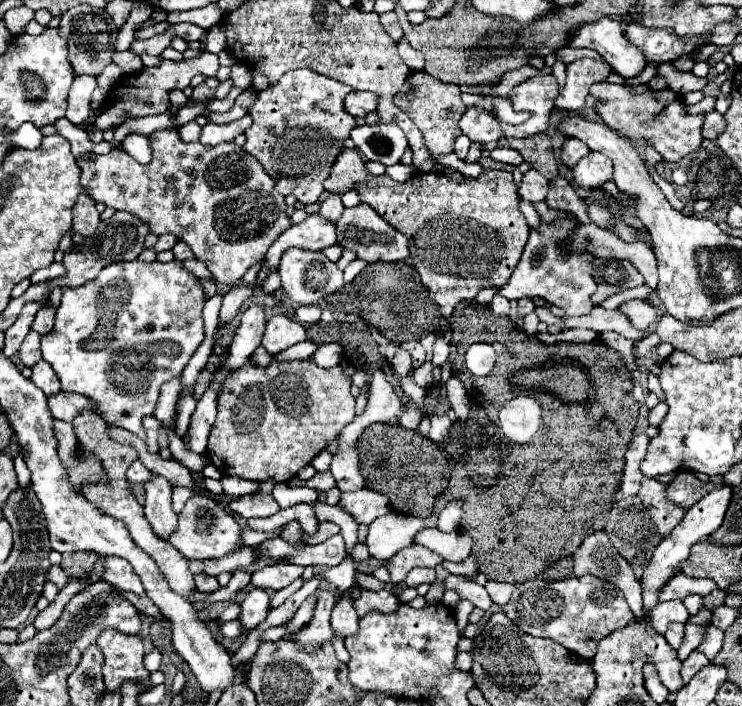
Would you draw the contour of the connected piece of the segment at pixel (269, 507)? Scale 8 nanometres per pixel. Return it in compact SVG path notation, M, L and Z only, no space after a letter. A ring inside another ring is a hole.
M262 492L246 494L246 496L232 500L230 508L245 519L266 518L266 516L272 516L280 510L280 506L272 498L272 494L262 494Z

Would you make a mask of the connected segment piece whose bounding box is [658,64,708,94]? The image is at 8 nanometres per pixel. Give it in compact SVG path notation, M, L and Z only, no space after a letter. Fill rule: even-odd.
M662 64L658 68L658 76L666 78L670 90L674 90L676 94L702 90L708 84L708 78L696 78L692 72L678 72L672 64Z

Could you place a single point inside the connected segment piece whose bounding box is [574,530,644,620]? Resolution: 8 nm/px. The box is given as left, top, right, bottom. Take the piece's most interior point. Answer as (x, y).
(597, 556)

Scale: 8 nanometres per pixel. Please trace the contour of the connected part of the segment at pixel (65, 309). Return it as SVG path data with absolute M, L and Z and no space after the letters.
M132 260L132 262L118 262L118 264L110 264L106 266L94 282L86 282L78 288L62 288L62 304L56 312L56 324L52 328L50 334L42 336L42 360L46 360L54 372L60 378L62 384L62 392L76 392L86 396L94 406L96 406L96 414L100 418L104 418L108 424L112 426L120 426L132 434L136 434L140 440L146 440L146 432L142 426L142 418L144 416L152 416L158 404L158 396L160 396L160 386L172 378L178 378L182 374L182 370L186 368L188 360L192 358L192 354L196 352L196 348L202 344L204 340L204 318L202 318L202 308L204 308L204 288L202 288L202 280L196 278L194 274L190 274L188 270L184 270L180 260L172 260L168 264L164 262L142 262L142 260Z

